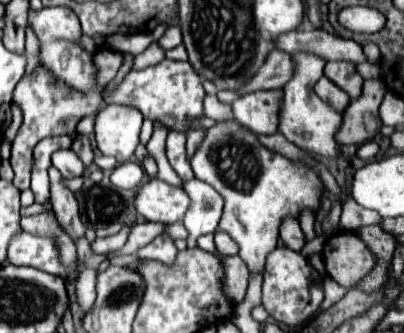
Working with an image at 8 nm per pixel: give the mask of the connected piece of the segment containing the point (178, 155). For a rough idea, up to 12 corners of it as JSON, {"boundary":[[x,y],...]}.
{"boundary":[[168,134],[166,156],[182,180],[194,178],[186,156],[186,136]]}

